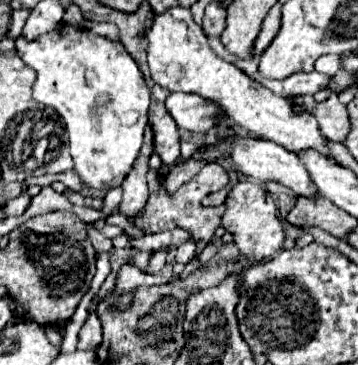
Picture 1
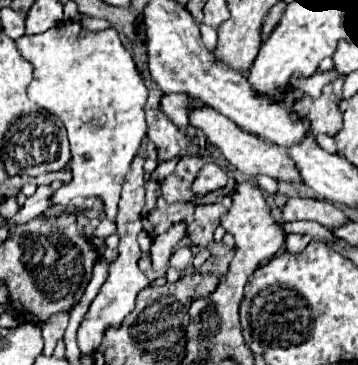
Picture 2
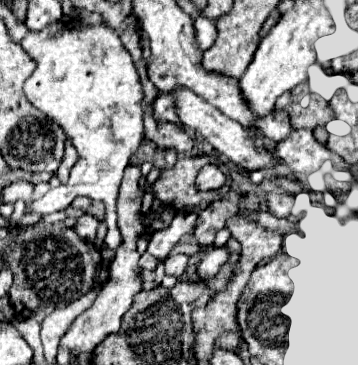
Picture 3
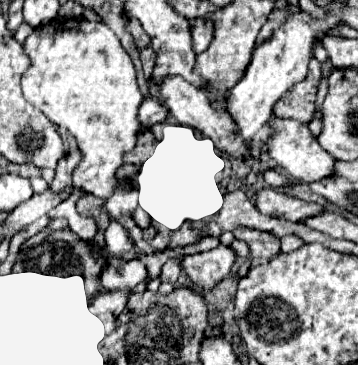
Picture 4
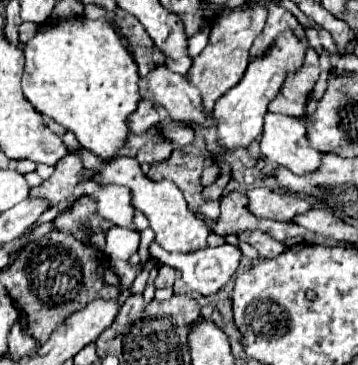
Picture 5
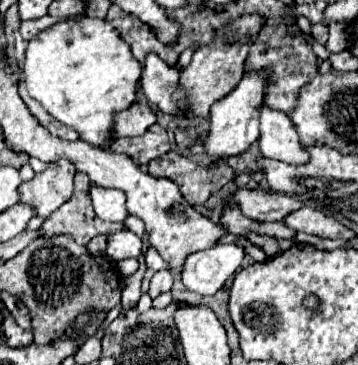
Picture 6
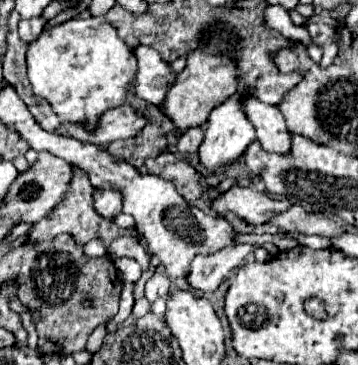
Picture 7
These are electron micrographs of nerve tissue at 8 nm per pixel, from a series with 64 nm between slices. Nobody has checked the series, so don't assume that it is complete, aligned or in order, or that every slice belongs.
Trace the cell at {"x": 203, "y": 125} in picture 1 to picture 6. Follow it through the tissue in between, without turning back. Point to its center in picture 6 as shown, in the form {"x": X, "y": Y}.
{"x": 130, "y": 123}

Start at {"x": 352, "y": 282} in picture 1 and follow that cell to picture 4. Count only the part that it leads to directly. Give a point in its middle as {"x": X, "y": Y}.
{"x": 311, "y": 311}

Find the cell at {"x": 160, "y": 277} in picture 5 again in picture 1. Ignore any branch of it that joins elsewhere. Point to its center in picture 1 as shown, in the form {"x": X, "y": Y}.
{"x": 186, "y": 253}

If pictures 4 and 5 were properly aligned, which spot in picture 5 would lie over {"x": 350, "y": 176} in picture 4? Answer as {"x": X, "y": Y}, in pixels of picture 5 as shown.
{"x": 350, "y": 176}

